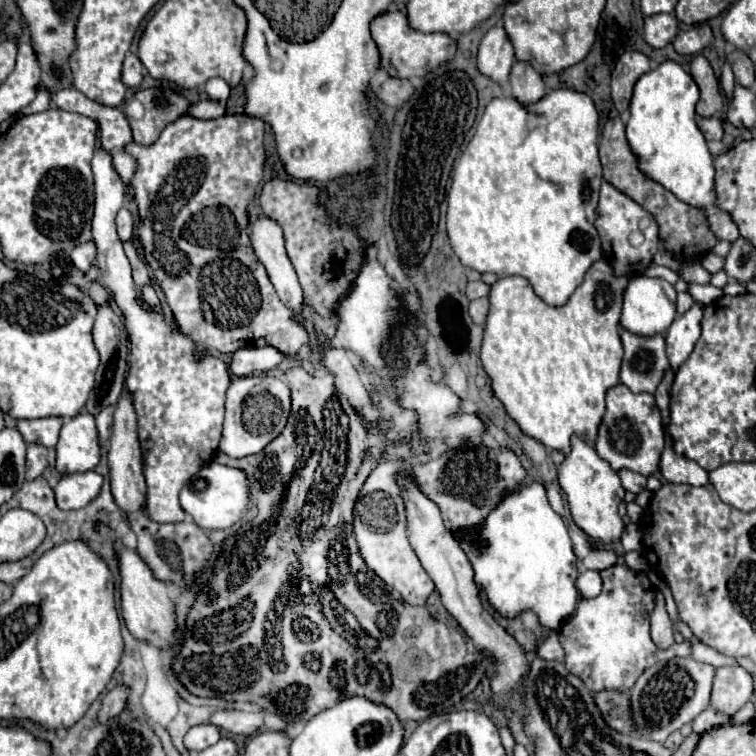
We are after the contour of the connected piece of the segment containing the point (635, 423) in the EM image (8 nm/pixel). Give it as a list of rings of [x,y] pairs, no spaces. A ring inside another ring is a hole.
[[[617,384],[607,390],[607,410],[603,422],[599,424],[597,454],[611,464],[613,470],[633,470],[643,476],[651,476],[661,462],[661,452],[665,450],[665,430],[661,422],[661,412],[649,392],[631,392],[625,384]]]

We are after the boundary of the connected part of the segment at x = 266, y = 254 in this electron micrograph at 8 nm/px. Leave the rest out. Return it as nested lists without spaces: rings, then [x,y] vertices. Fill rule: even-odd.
[[[249,216],[251,244],[259,262],[267,268],[267,274],[279,294],[279,298],[295,312],[303,312],[303,292],[297,282],[295,268],[285,250],[285,236],[281,226],[269,216]]]

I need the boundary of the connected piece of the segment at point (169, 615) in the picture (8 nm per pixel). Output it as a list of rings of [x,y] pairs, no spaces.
[[[121,542],[115,544],[121,568],[121,610],[127,630],[143,642],[151,642],[157,648],[167,648],[173,642],[173,632],[177,630],[175,604],[169,598],[167,584],[153,578],[149,566],[139,558],[135,550],[127,550]]]

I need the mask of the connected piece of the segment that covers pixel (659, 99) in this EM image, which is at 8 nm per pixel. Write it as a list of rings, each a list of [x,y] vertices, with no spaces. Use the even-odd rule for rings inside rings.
[[[665,60],[657,68],[645,72],[635,84],[635,92],[633,92],[633,100],[631,100],[631,116],[627,122],[627,140],[629,140],[629,146],[633,148],[633,152],[637,152],[637,158],[641,160],[641,170],[649,178],[659,182],[667,190],[671,190],[679,200],[685,200],[687,204],[697,206],[697,208],[705,208],[709,226],[713,228],[717,238],[723,240],[723,236],[725,236],[725,240],[729,238],[729,242],[735,242],[739,238],[737,226],[733,224],[732,218],[727,212],[719,210],[714,205],[713,174],[715,174],[715,170],[713,170],[713,156],[707,150],[707,142],[697,128],[695,119],[697,100],[699,100],[699,88],[697,88],[695,80],[691,78],[691,74],[685,72],[681,68],[681,64],[677,64],[675,60]]]

